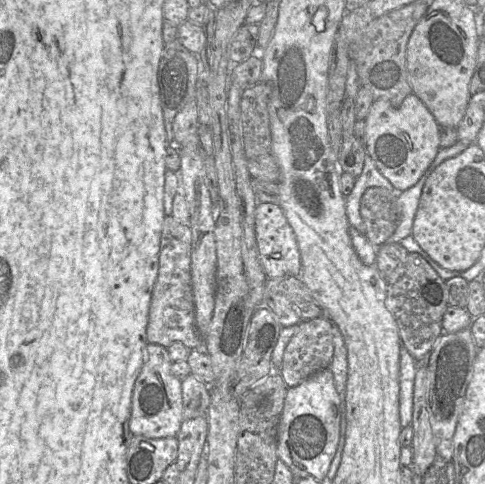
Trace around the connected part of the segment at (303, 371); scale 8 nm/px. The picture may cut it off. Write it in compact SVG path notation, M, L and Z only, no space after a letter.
M326 315L298 324L297 333L285 348L280 375L288 388L297 386L317 372L329 368L334 355L334 323Z

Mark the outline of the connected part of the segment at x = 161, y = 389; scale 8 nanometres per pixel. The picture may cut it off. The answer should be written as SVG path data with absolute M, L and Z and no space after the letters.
M148 343L144 364L137 376L130 403L129 430L134 436L144 436L151 439L176 437L183 420L182 380L171 372L172 360L167 348L158 344Z

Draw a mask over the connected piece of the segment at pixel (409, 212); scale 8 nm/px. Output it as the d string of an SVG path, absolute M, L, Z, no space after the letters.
M425 172L414 186L406 191L403 191L402 194L398 196L397 204L401 214L401 222L386 243L399 243L404 238L412 235L412 227L418 210L422 191L430 175L431 173Z

